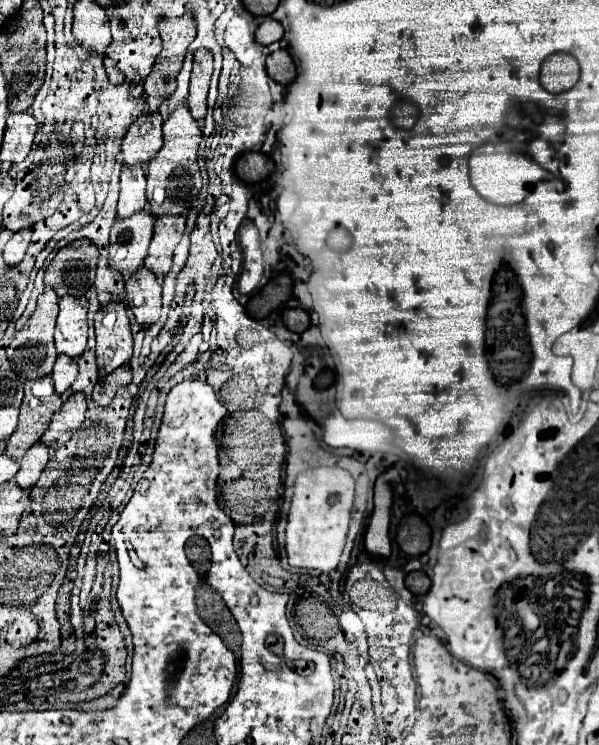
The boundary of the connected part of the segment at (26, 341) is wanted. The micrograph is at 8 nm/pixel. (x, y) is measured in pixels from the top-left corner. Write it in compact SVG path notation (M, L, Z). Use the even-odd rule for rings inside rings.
M46 287L44 293L38 297L38 307L34 315L24 323L24 327L16 333L10 347L6 349L12 371L16 371L22 379L40 379L52 373L56 361L56 347L54 347L56 317L58 317L58 295L52 287Z

